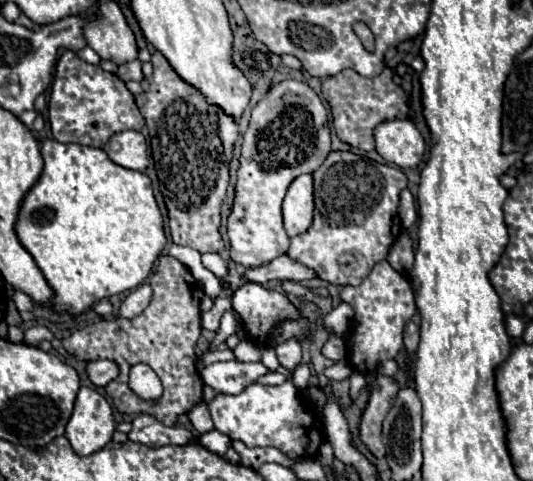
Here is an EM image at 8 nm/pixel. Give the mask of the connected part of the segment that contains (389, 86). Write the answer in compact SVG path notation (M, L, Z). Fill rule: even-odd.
M346 69L334 77L322 79L322 95L330 103L334 129L342 143L348 143L354 149L372 151L374 149L372 131L378 123L386 119L408 119L412 115L408 105L408 95L392 79L394 79L394 73L390 69L384 69L384 73L370 79L360 77L352 69Z

